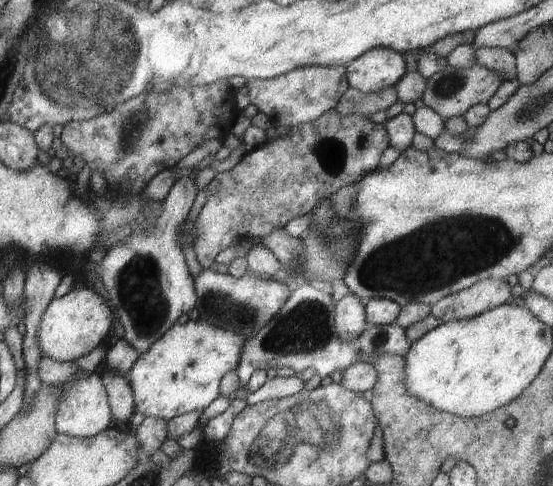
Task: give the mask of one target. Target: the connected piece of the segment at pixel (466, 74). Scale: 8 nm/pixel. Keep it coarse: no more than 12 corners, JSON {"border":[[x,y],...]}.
{"border":[[446,65],[421,99],[445,121],[487,103],[502,77]]}

